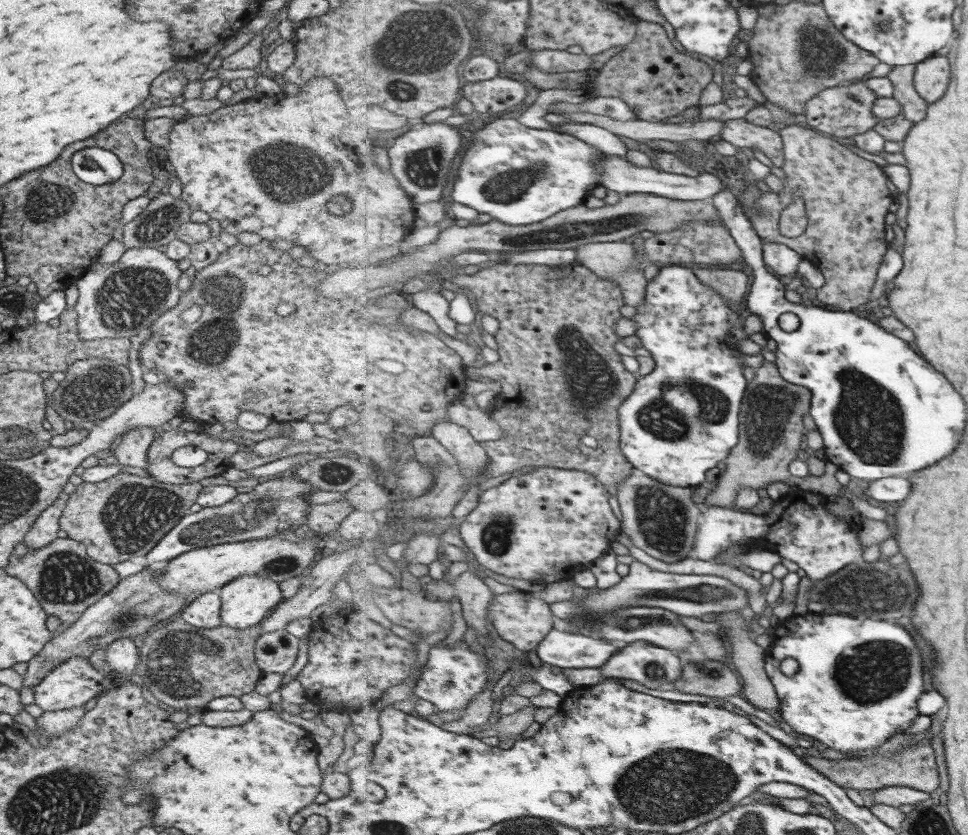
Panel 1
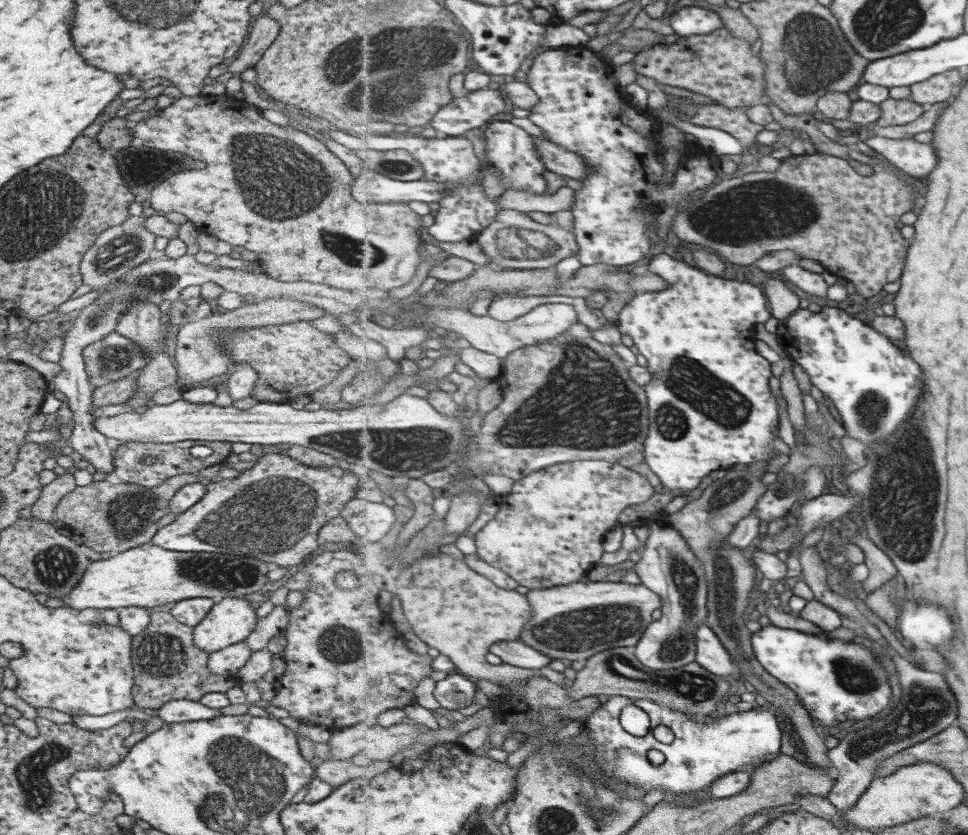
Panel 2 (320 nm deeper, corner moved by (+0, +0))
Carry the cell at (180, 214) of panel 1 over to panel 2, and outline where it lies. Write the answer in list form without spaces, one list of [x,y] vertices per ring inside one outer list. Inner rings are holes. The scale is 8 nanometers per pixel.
[[[142,215],[129,216],[121,225],[105,230],[93,245],[85,252],[80,264],[81,278],[84,284],[93,289],[100,289],[111,282],[122,279],[128,270],[142,265],[155,254],[155,234],[148,232],[143,225],[145,218]]]

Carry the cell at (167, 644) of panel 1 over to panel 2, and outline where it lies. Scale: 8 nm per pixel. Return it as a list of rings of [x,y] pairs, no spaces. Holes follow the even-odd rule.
[[[154,612],[150,614],[150,625],[137,636],[132,638],[131,660],[133,665],[134,684],[131,690],[133,701],[140,709],[155,711],[169,700],[188,699],[198,701],[202,695],[211,692],[224,693],[226,689],[238,685],[238,680],[222,680],[214,676],[208,669],[209,654],[194,647],[194,628],[188,627],[178,620],[170,612]]]

